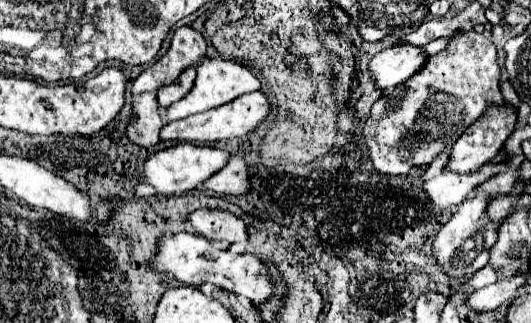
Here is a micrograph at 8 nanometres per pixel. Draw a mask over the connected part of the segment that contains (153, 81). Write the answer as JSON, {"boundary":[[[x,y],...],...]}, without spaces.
{"boundary":[[[181,26],[173,32],[171,48],[155,64],[147,66],[131,86],[131,94],[141,94],[147,90],[157,90],[163,84],[171,84],[177,76],[193,64],[199,64],[205,58],[207,42],[201,32],[191,26]]]}

